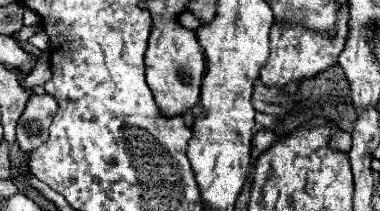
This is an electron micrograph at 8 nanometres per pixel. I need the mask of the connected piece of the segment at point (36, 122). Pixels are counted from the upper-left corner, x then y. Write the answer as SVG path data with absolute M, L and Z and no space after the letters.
M24 85L24 89L30 93L30 99L26 103L26 109L18 121L16 127L16 141L24 151L34 151L48 139L48 127L56 115L58 103L50 99L48 93L36 95L30 87Z

